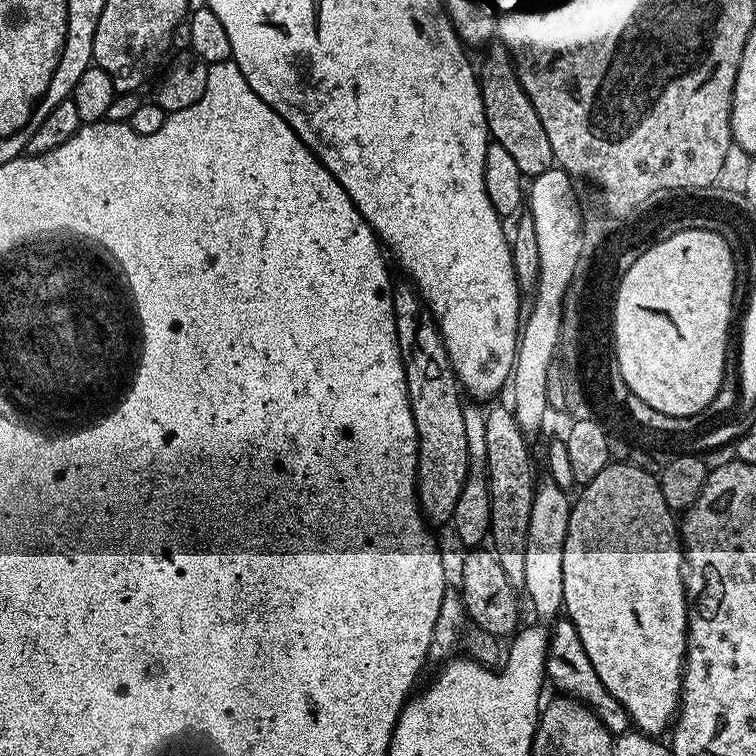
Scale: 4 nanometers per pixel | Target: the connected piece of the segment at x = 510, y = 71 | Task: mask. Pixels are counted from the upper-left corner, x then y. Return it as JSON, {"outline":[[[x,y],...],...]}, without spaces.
{"outline":[[[499,42],[487,45],[482,55],[484,65],[479,65],[478,79],[489,137],[510,153],[521,176],[531,178],[546,174],[546,170],[554,166],[554,150],[550,146],[550,138],[546,138],[542,122],[538,122],[538,110],[530,106],[530,98],[526,98],[526,90],[522,90],[522,82],[518,82],[512,55],[508,53],[507,46]]]}

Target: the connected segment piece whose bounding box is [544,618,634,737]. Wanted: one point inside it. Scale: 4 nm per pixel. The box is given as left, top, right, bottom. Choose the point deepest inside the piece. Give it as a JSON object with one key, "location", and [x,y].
{"location":[567,668]}

